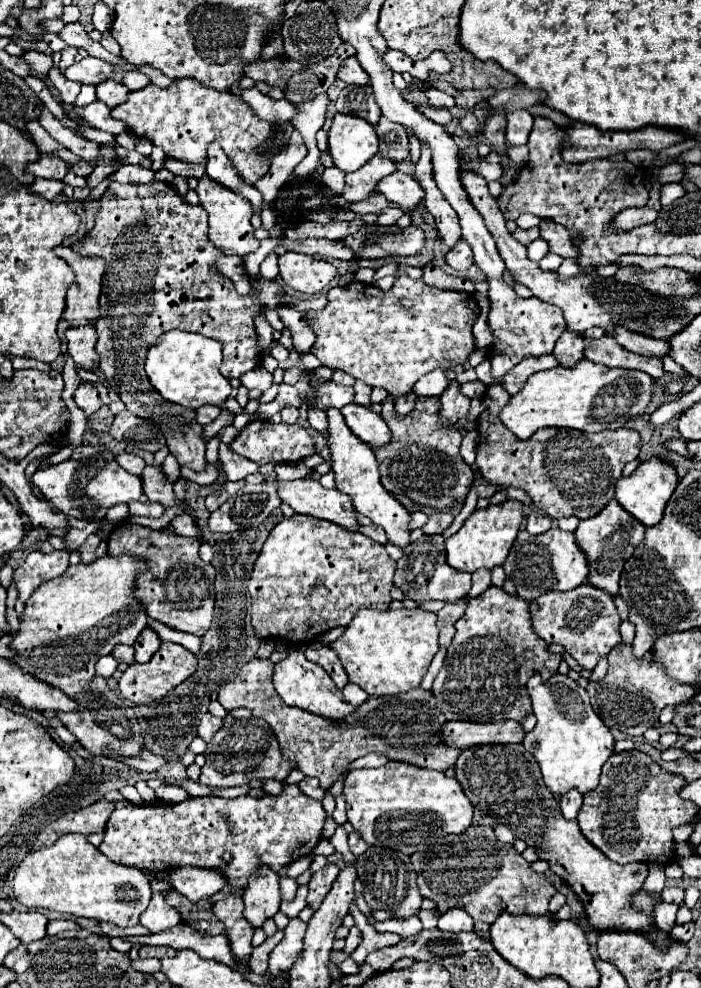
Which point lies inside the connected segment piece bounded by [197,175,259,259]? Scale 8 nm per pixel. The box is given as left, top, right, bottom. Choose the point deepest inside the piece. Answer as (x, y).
(229, 228)

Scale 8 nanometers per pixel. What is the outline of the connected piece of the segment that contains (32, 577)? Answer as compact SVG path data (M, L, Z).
M31 551L13 573L13 581L17 587L19 599L27 601L27 597L31 597L31 593L41 583L63 575L65 569L69 567L67 561L69 561L67 551L53 551L53 553Z

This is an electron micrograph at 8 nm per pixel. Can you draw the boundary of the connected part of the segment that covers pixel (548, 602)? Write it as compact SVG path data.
M587 583L567 593L563 591L545 593L529 603L529 611L533 631L547 643L559 643L561 647L565 647L565 651L569 651L571 657L587 671L595 669L597 661L601 657L607 657L609 651L621 643L619 633L621 617L617 613L613 597Z

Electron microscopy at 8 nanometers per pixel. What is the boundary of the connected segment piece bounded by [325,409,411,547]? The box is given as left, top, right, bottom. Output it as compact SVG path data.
M327 409L327 445L331 451L331 461L333 461L333 473L335 473L335 483L341 493L347 493L353 499L355 509L369 517L375 525L381 525L389 537L389 541L397 547L407 547L409 545L409 531L407 523L411 519L409 511L387 493L387 489L379 481L379 469L377 469L377 459L371 447L367 447L361 439L357 439L351 429L347 427L343 415L339 409Z

